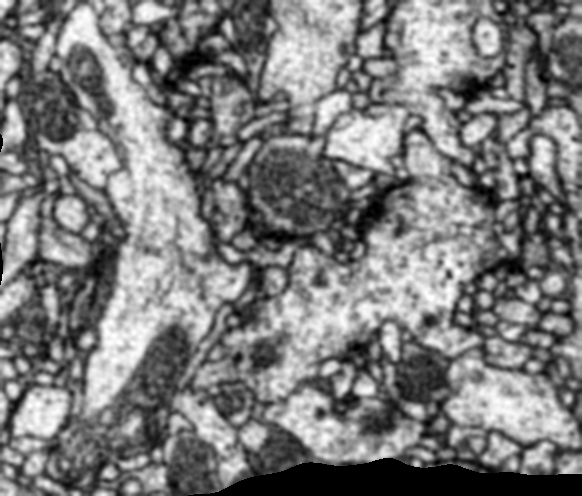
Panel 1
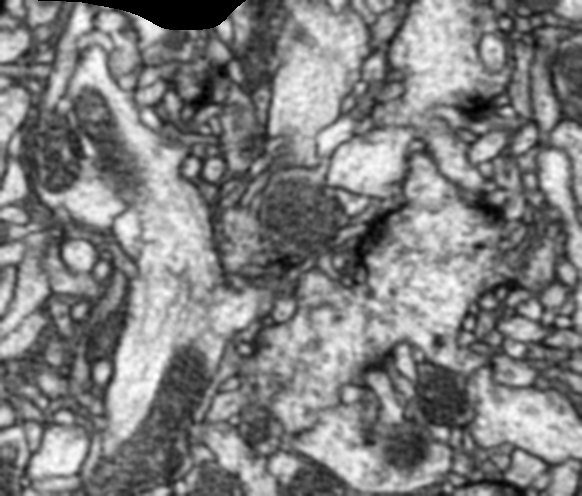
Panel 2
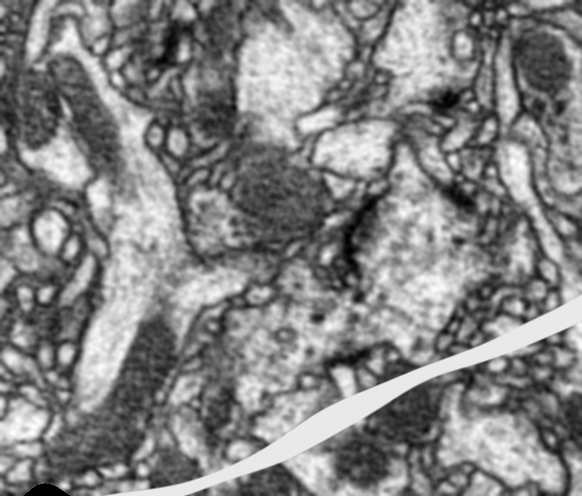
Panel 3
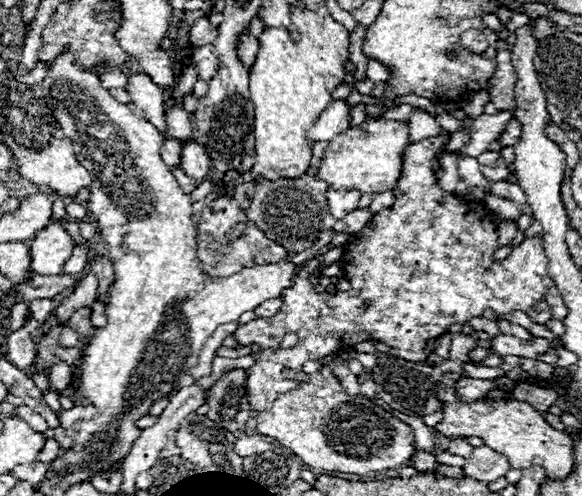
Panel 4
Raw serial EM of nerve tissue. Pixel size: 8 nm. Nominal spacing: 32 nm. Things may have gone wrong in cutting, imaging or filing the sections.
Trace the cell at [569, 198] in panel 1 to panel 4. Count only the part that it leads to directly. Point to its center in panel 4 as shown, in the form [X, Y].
[581, 252]

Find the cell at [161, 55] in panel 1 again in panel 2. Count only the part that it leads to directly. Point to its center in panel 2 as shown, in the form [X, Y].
[172, 100]

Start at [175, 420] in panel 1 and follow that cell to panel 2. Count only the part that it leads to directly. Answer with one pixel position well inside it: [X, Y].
[202, 454]

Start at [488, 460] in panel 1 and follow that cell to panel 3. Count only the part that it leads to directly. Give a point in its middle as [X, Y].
[481, 494]

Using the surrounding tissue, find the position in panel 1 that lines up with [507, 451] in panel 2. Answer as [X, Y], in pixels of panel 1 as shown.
[482, 432]

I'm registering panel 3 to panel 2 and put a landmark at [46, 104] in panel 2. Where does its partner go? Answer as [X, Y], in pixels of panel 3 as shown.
[23, 68]

